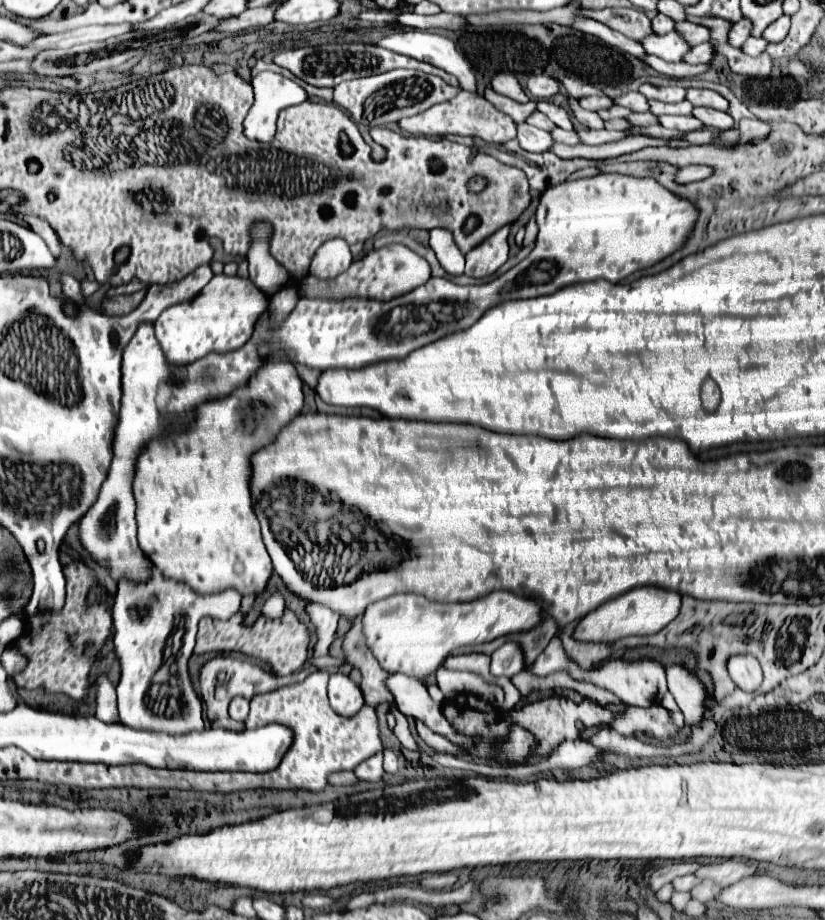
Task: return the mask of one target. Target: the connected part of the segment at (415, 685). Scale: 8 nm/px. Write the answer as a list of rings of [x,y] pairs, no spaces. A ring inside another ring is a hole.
[[[391,674],[385,684],[387,684],[389,692],[393,694],[397,708],[405,716],[415,716],[415,718],[423,720],[431,730],[435,730],[437,734],[443,734],[451,742],[463,744],[467,748],[471,746],[469,738],[455,734],[455,730],[449,726],[445,716],[441,714],[441,704],[431,700],[423,682],[419,682],[417,678],[405,676],[405,674]]]

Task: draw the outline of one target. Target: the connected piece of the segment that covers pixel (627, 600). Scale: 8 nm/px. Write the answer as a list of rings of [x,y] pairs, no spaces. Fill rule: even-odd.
[[[657,586],[633,588],[613,600],[601,604],[591,614],[587,614],[579,622],[579,626],[575,630],[575,638],[585,640],[585,642],[615,642],[625,636],[655,634],[661,628],[665,628],[679,614],[679,606],[681,606],[681,594],[677,594],[677,592],[663,590]]]

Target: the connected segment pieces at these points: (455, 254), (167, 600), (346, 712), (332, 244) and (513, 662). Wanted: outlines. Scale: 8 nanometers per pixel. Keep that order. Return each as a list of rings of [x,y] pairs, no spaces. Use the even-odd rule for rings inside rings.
[[[431,228],[429,230],[429,246],[437,254],[439,262],[445,266],[447,274],[461,276],[465,268],[465,257],[455,246],[453,236],[445,228]]]
[[[153,568],[151,580],[147,584],[133,586],[131,582],[125,582],[125,580],[119,582],[119,590],[113,602],[113,626],[115,626],[113,644],[115,644],[115,654],[121,666],[121,678],[117,684],[117,708],[119,708],[119,718],[123,724],[137,730],[155,730],[155,732],[169,732],[169,734],[185,734],[191,730],[203,730],[201,700],[195,694],[187,674],[187,660],[193,654],[197,622],[205,616],[211,616],[215,620],[229,620],[235,614],[235,610],[239,610],[239,604],[241,604],[241,596],[237,590],[223,590],[219,594],[203,596],[175,580],[163,578],[157,568]],[[177,616],[183,616],[183,622],[185,622],[183,646],[177,654],[177,680],[181,688],[181,706],[179,706],[179,714],[173,714],[167,718],[167,716],[149,712],[145,704],[145,696],[147,696],[153,674],[163,664],[163,648],[169,634],[175,628]]]
[[[335,672],[329,676],[328,698],[331,707],[341,716],[353,716],[363,708],[363,694],[349,676]]]
[[[329,240],[325,242],[313,256],[311,274],[319,276],[321,280],[331,280],[349,268],[353,262],[350,247],[343,240]]]
[[[509,640],[493,652],[493,658],[491,658],[491,674],[493,676],[511,678],[515,674],[513,670],[523,670],[523,668],[525,668],[523,652],[521,652],[521,646],[517,642]]]

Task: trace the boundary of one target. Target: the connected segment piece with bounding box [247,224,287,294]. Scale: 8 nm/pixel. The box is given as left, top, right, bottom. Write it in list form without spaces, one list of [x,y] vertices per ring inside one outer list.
[[[257,224],[253,228],[253,244],[247,254],[249,260],[249,280],[269,294],[279,290],[287,282],[287,270],[269,254],[267,238],[271,228],[267,224]]]

